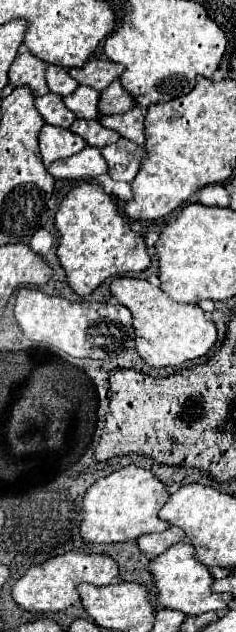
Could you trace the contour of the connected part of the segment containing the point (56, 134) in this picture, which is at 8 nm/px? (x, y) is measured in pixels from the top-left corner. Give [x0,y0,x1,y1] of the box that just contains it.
[39,124,87,166]

